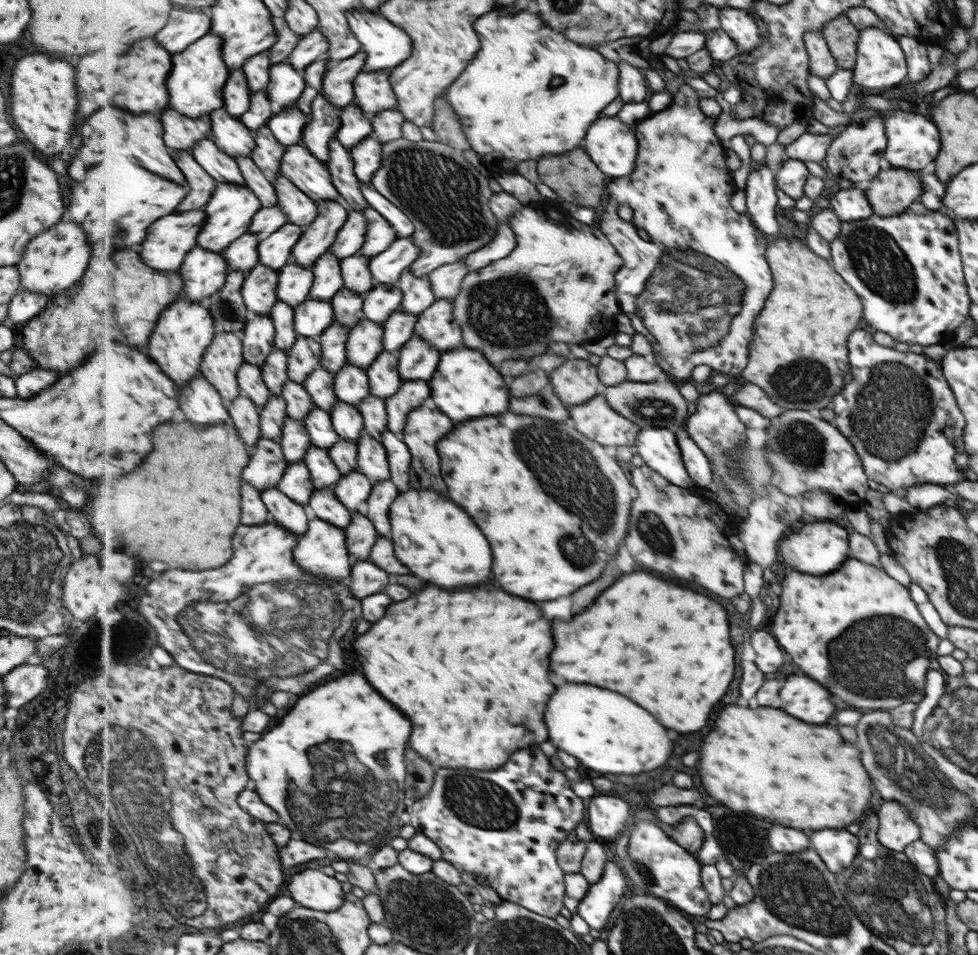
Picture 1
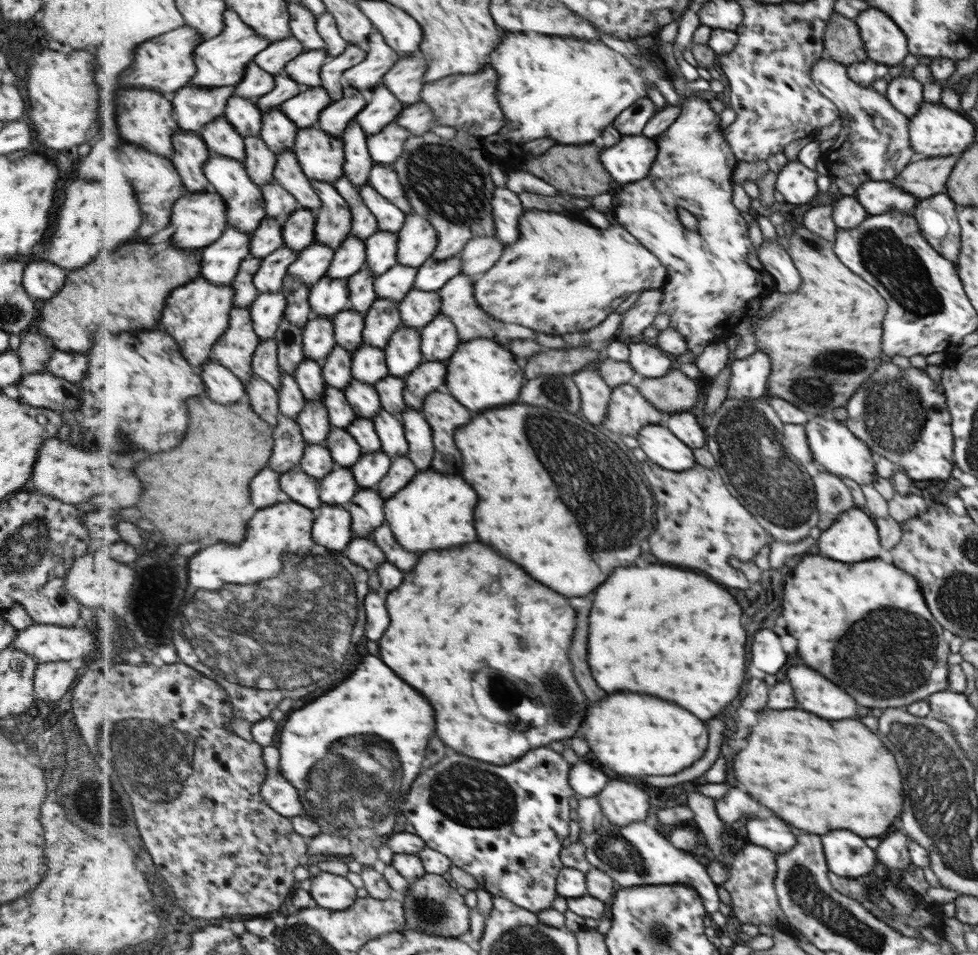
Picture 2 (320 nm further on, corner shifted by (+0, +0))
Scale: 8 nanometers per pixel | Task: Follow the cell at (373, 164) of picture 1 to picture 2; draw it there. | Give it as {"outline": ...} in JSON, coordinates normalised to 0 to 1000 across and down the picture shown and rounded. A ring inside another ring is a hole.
{"outline":[[[403,127],[396,131],[388,140],[376,141],[375,153],[377,161],[383,171],[402,173],[406,170],[412,158],[414,149],[421,143],[421,138]]]}

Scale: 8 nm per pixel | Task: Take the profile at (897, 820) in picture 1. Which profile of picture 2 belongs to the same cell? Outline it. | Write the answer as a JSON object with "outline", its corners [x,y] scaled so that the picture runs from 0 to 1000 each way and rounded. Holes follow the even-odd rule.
{"outline":[[[911,871],[907,877],[903,877],[895,888],[896,901],[903,905],[907,913],[920,911],[921,915],[930,905],[931,898],[928,894],[928,875],[921,871]]]}

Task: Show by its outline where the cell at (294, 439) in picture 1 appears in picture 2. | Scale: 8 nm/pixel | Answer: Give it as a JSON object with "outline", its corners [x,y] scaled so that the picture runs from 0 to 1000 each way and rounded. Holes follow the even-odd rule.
{"outline":[[[314,418],[305,442],[315,465],[331,465],[339,449],[336,428],[330,419]]]}

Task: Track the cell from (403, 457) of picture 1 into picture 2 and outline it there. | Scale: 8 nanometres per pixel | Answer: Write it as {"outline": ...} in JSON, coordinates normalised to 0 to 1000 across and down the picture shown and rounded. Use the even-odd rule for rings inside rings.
{"outline":[[[417,427],[410,434],[415,458],[419,465],[417,476],[422,481],[428,492],[435,492],[441,488],[445,477],[445,465],[443,465],[443,450],[430,429]]]}

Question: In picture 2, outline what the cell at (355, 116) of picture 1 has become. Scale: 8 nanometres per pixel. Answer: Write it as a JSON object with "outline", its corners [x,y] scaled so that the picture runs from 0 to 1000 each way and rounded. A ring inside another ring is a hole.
{"outline":[[[389,89],[376,97],[375,112],[365,120],[364,126],[375,140],[388,140],[405,127],[415,112],[396,90]]]}

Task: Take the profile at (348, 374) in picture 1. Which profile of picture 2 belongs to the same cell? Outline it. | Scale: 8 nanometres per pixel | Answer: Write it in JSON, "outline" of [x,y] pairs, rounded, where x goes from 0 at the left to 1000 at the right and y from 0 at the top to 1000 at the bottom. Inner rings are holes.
{"outline":[[[372,359],[361,370],[360,391],[363,397],[382,403],[399,393],[394,365]]]}

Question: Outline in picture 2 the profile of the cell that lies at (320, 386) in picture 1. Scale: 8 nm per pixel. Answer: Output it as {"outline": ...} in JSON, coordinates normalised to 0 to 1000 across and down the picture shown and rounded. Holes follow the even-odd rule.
{"outline":[[[347,360],[338,368],[338,371],[334,374],[334,380],[329,383],[330,394],[334,403],[346,407],[354,407],[359,402],[359,399],[362,397],[360,391],[361,374],[362,370],[357,369],[357,366]]]}

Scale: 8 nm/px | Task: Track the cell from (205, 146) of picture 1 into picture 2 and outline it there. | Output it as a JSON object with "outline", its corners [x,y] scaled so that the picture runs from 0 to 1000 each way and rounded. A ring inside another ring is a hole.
{"outline":[[[225,123],[219,128],[214,128],[206,136],[208,148],[217,161],[226,161],[249,169],[252,165],[252,150],[242,135],[232,128],[230,123]]]}

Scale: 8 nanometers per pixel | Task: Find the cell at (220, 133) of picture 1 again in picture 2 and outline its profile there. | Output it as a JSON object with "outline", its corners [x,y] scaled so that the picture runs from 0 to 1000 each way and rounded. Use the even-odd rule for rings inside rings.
{"outline":[[[238,101],[234,104],[229,123],[249,143],[266,142],[270,119],[262,107]]]}

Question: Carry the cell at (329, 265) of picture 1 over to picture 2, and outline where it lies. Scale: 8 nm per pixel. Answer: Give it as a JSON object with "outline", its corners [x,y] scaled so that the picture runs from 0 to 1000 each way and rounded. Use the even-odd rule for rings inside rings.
{"outline":[[[360,243],[344,262],[344,269],[334,289],[357,293],[376,276],[376,260],[374,252]]]}

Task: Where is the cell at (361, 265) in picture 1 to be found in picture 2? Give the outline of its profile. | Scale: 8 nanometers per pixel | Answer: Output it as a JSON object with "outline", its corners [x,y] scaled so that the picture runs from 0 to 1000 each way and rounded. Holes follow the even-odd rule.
{"outline":[[[388,240],[374,251],[376,276],[373,281],[379,282],[384,287],[384,291],[396,286],[409,273],[407,271],[408,255],[408,245]]]}

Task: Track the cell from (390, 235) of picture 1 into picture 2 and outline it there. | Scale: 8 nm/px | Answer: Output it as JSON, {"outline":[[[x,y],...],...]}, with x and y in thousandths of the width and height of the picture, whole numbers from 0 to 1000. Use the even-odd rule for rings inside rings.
{"outline":[[[378,193],[368,196],[369,205],[385,228],[388,240],[406,244],[416,232],[415,224]]]}

